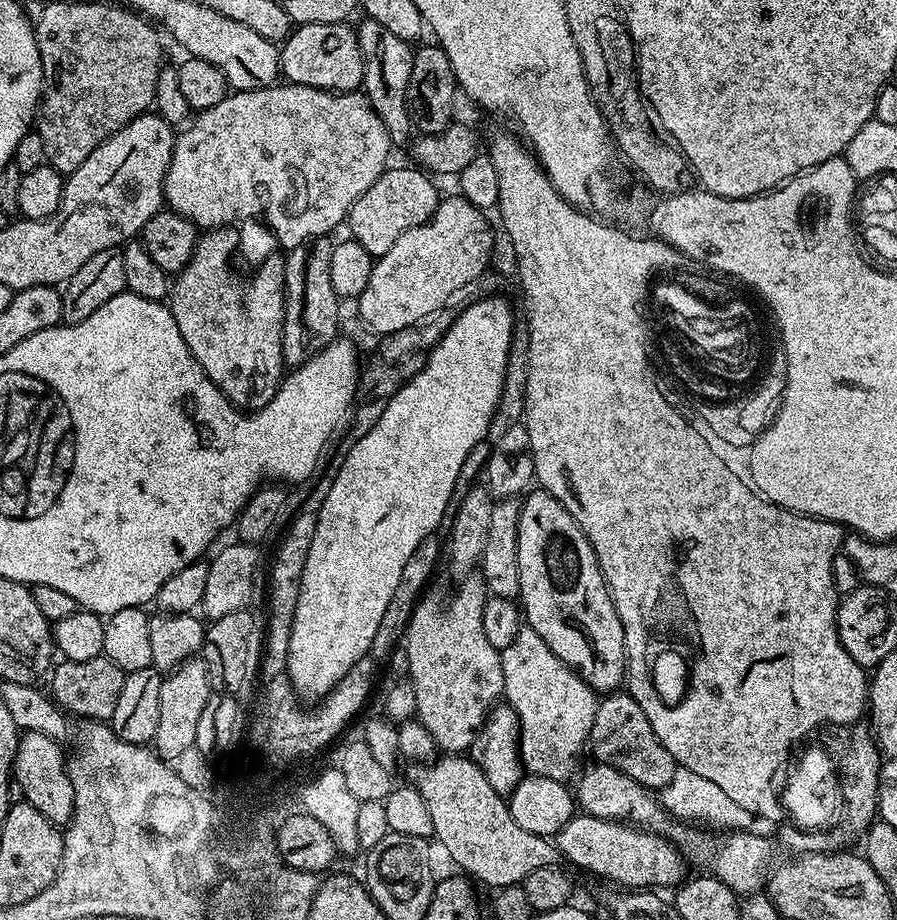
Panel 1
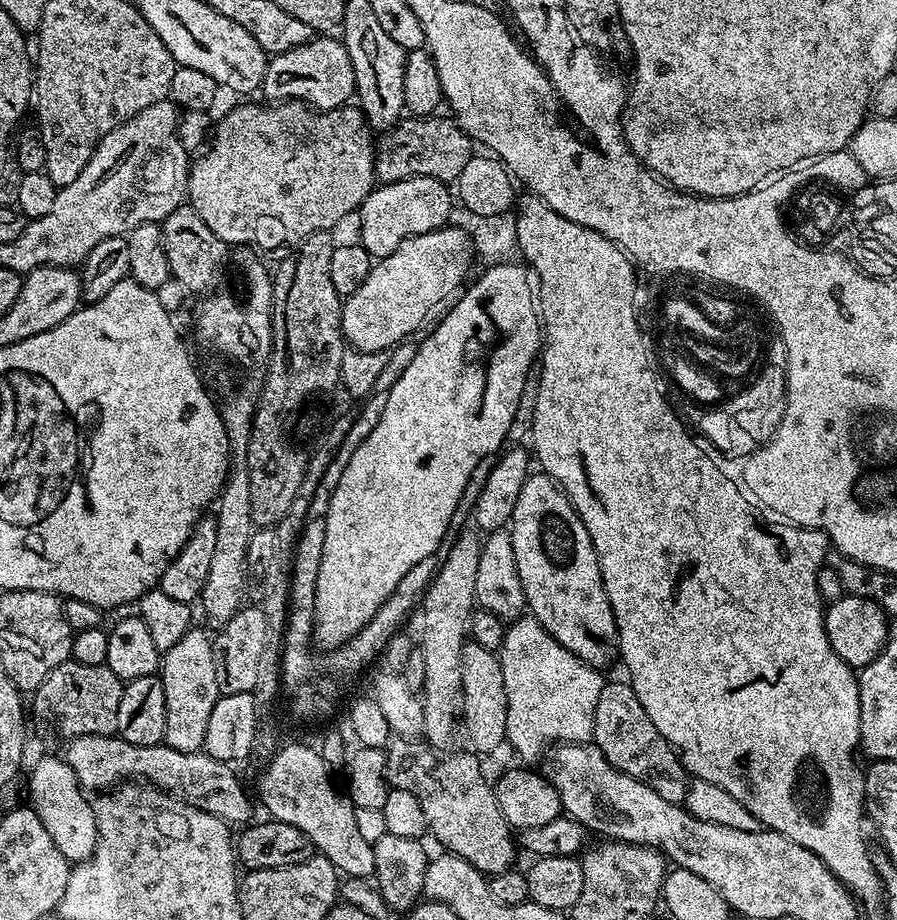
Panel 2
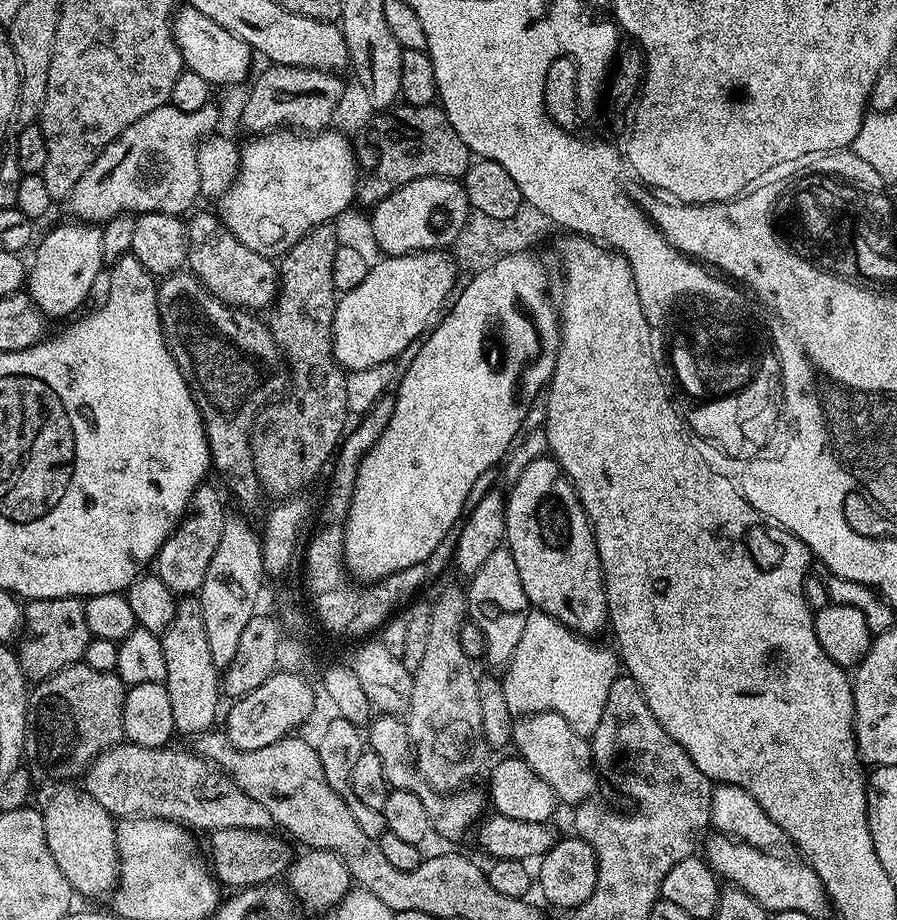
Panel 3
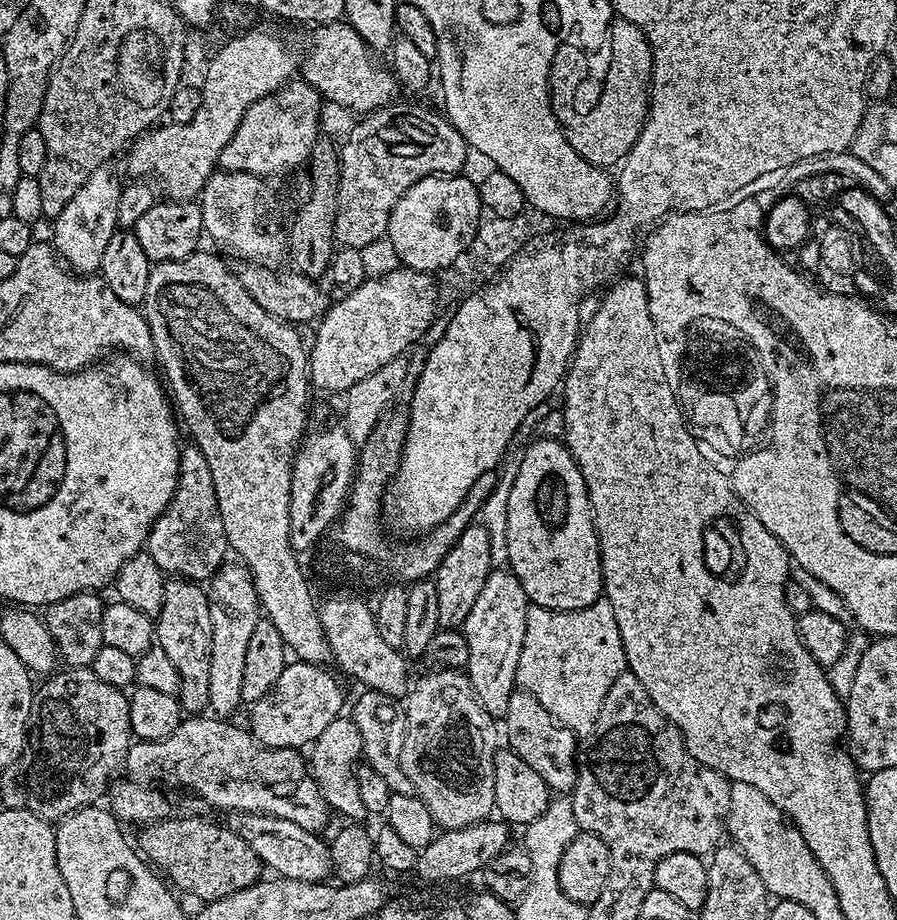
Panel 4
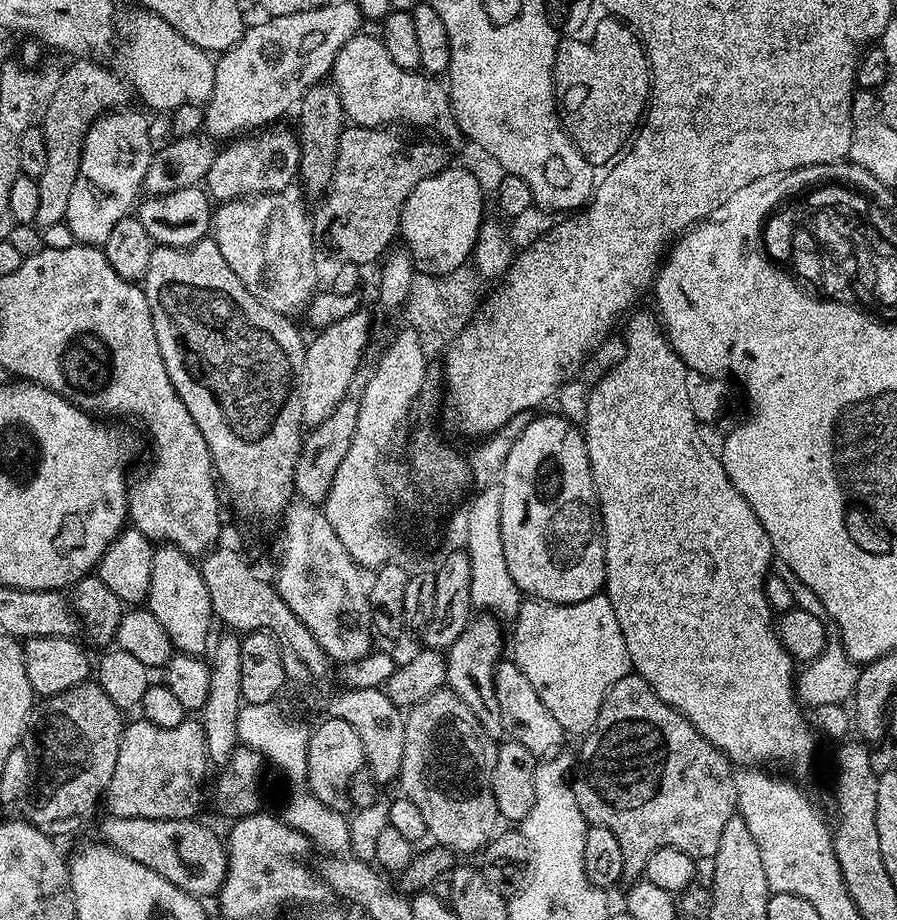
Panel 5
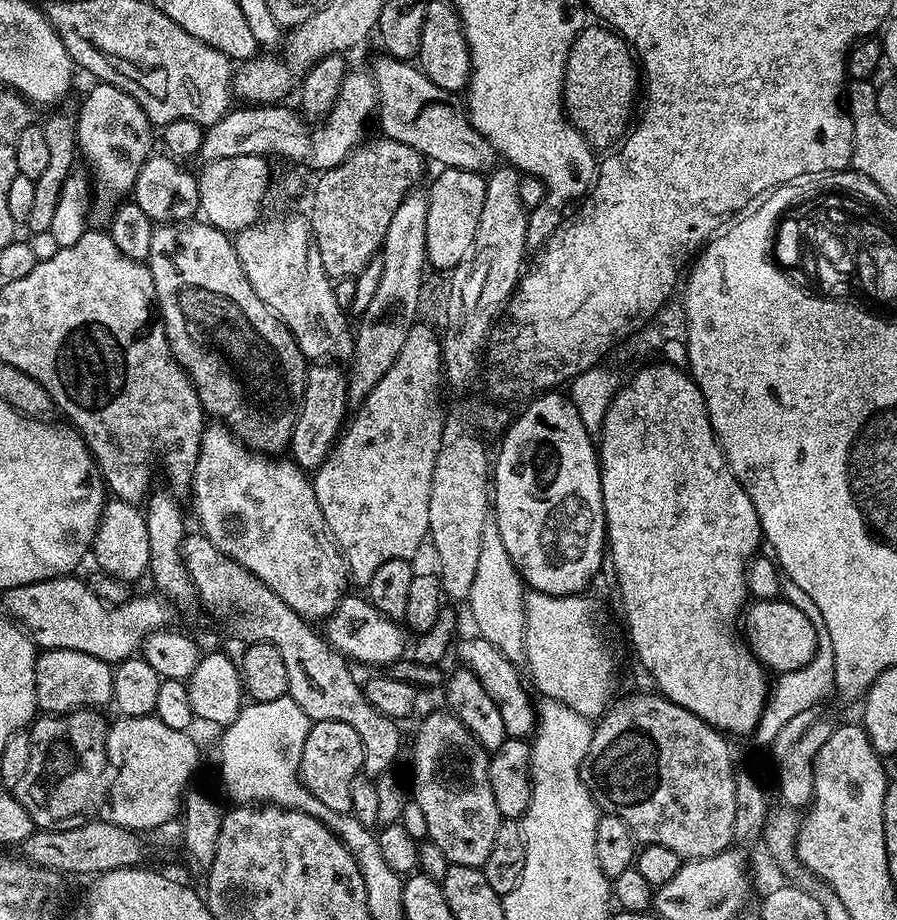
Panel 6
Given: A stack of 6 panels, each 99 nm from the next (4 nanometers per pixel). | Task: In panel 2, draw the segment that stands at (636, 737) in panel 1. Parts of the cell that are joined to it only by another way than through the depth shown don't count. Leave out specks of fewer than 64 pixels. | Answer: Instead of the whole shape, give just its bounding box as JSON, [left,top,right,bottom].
[594,683,690,801]

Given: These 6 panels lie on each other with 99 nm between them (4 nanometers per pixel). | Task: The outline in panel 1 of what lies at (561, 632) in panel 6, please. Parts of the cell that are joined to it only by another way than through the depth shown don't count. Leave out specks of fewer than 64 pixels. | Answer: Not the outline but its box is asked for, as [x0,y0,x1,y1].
[500,627,597,782]

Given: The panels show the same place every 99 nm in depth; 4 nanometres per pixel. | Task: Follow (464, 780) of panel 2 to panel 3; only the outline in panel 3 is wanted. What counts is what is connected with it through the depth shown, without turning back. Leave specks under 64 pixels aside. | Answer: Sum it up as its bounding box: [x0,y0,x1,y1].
[366,715,486,840]

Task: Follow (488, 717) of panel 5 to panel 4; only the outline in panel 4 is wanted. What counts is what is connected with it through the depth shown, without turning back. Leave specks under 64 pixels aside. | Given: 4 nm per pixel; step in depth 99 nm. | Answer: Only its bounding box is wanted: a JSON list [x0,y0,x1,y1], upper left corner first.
[462,570,530,718]

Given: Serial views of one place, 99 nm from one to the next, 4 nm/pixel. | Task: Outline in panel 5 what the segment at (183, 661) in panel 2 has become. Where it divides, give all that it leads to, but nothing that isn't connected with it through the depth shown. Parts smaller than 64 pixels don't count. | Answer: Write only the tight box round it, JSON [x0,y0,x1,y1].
[146,543,214,657]

